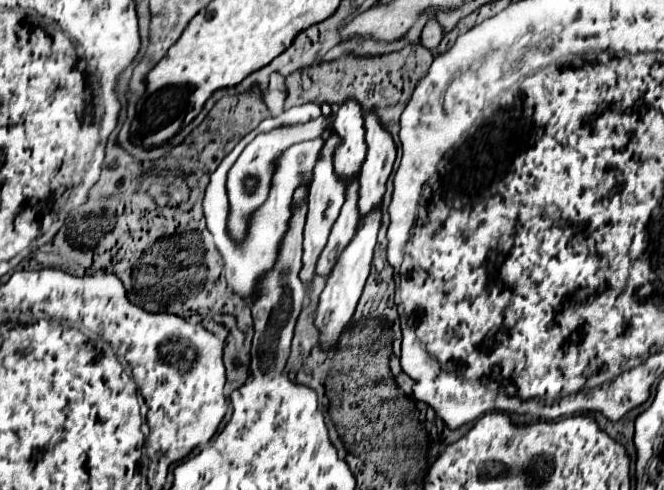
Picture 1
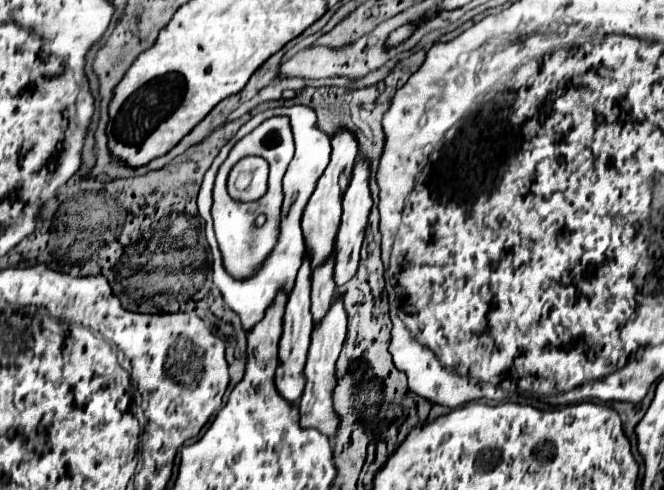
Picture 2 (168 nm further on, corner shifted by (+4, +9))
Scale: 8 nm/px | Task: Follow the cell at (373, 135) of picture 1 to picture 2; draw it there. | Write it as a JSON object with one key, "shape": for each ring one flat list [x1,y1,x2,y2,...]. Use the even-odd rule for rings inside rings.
{"shape":[[363,158,357,160,357,164,353,168,351,184,343,196,343,216,341,216,341,226,337,232,337,242,335,242,335,252,337,252,335,282,337,282,337,286,343,286,345,282,349,282,355,276,357,266,359,266,359,252,361,252,369,212,373,208,373,198,371,198,371,190,369,190,369,176,371,176,371,164,367,164,367,160,363,160]]}

